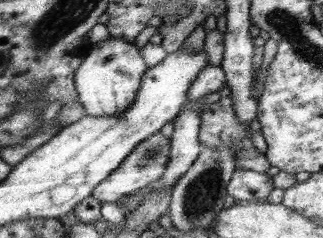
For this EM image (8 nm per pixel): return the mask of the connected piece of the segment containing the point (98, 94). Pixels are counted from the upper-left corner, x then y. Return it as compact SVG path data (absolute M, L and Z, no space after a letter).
M109 37L83 52L83 62L76 72L76 90L87 116L117 116L132 107L149 69L141 51L133 42Z

